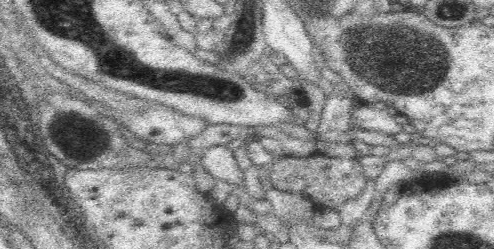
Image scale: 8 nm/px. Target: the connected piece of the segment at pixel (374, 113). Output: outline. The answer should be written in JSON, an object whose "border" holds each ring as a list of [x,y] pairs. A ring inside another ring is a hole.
{"border":[[[357,103],[353,112],[353,127],[395,136],[403,131],[403,127],[395,119],[396,116],[389,114],[387,110],[377,110],[371,104]]]}

